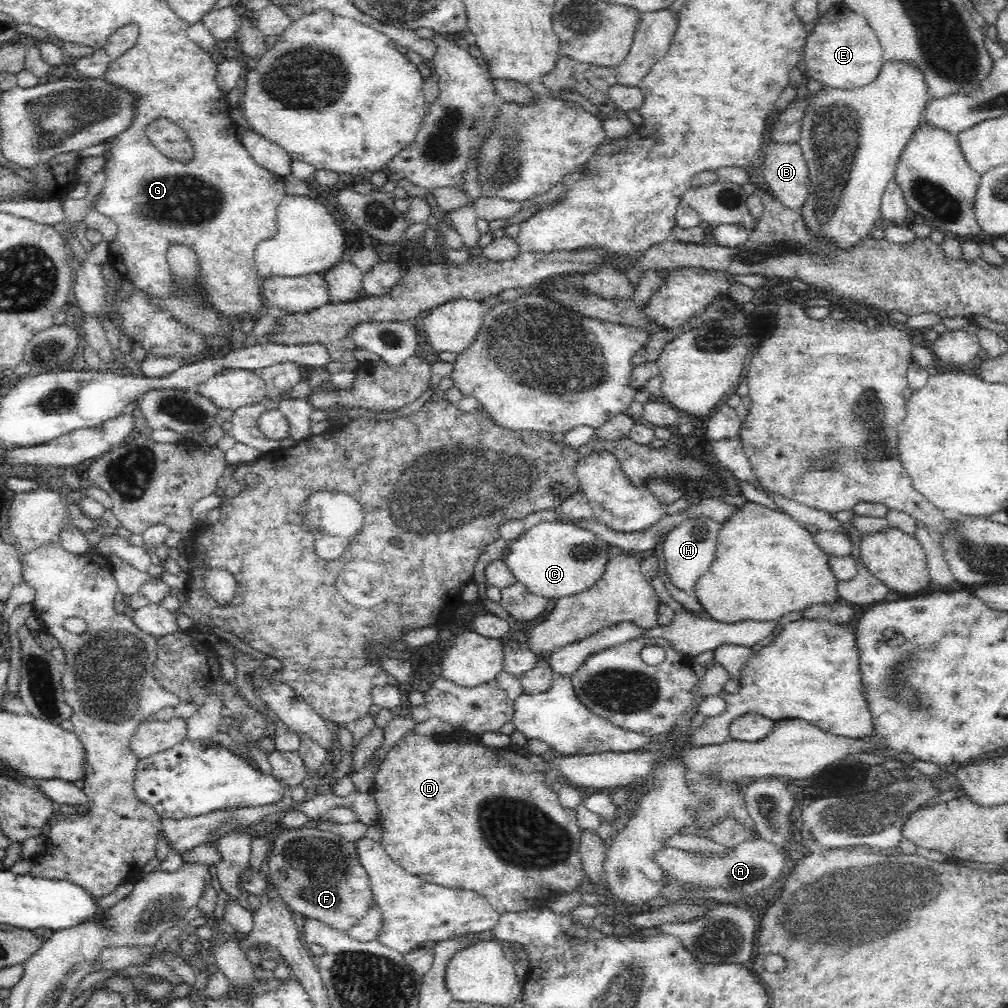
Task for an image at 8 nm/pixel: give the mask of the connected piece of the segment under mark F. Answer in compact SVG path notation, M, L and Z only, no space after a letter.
M311 824L304 827L284 827L270 845L267 854L270 878L292 912L304 916L307 920L317 920L332 929L344 932L366 915L368 906L373 901L373 894L368 873L358 860L355 843L340 834L320 831Z

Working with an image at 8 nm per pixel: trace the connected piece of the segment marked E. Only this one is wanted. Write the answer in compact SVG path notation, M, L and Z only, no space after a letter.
M843 2L833 4L816 20L802 47L804 64L813 80L830 88L860 88L872 82L880 71L883 50L873 28Z

